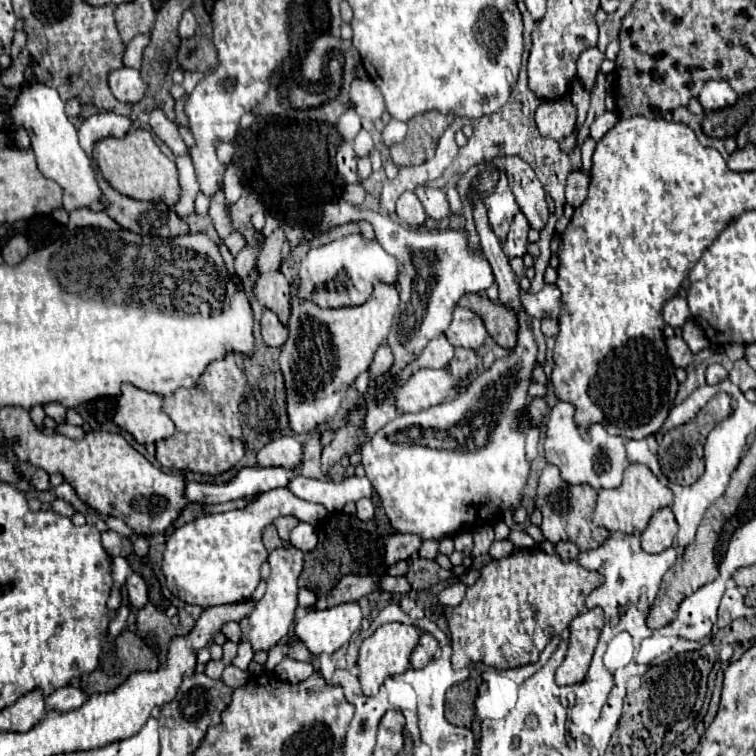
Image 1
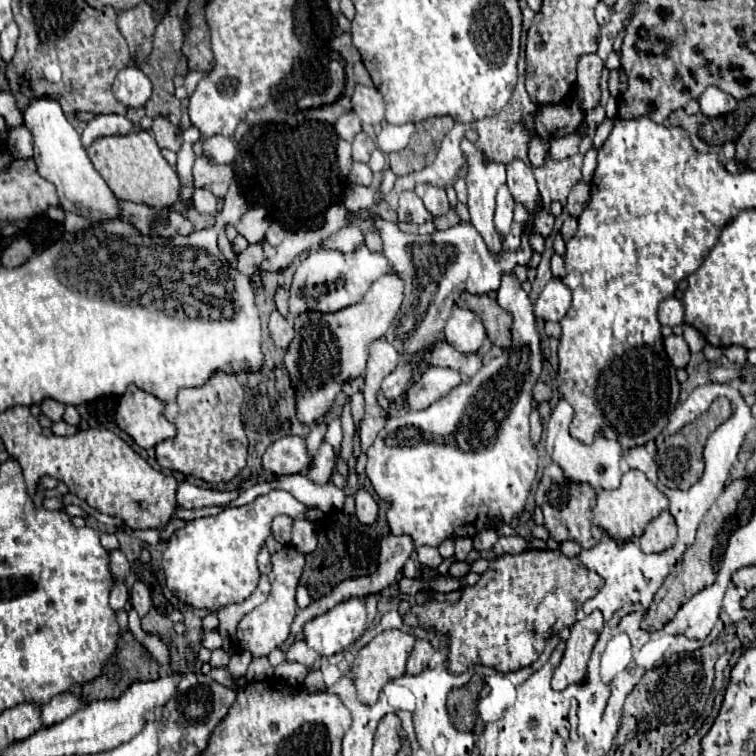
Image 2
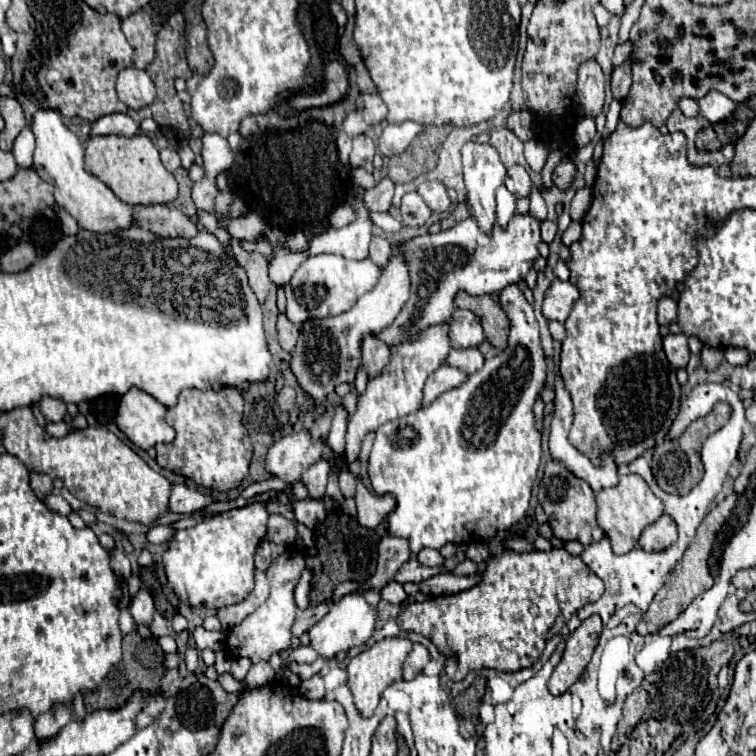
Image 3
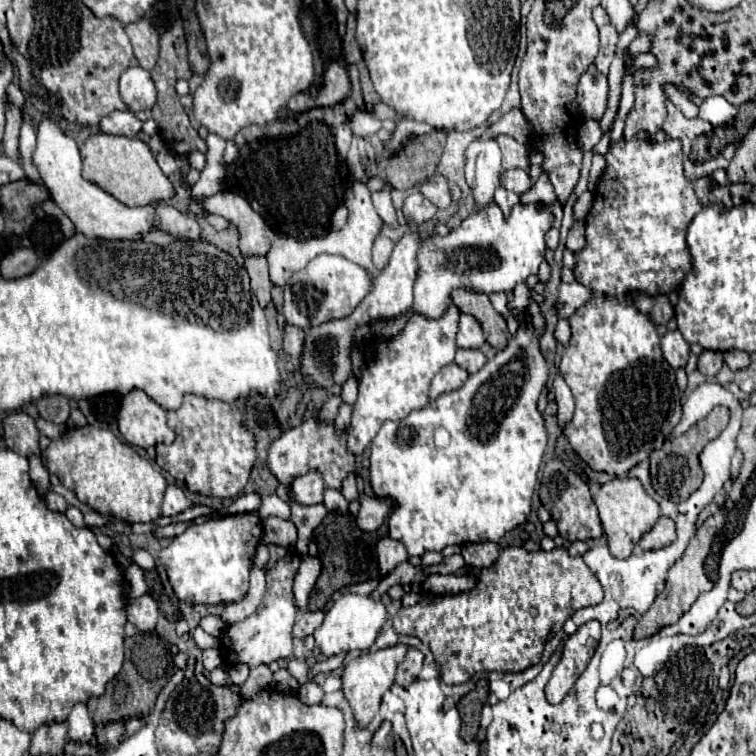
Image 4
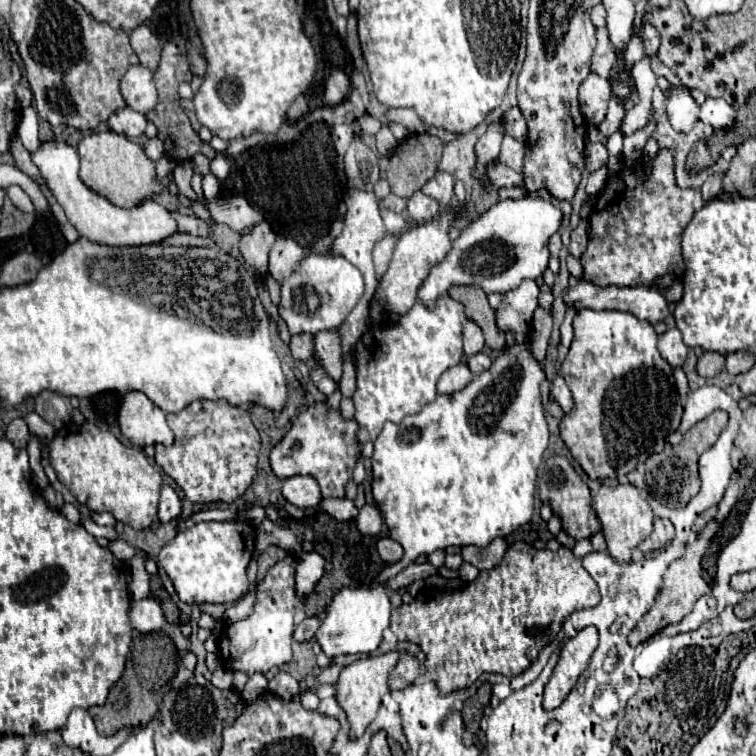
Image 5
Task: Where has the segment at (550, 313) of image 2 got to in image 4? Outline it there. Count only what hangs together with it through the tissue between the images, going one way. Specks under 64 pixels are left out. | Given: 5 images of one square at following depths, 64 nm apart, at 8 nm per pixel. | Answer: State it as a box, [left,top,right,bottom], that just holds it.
[556,282,590,318]

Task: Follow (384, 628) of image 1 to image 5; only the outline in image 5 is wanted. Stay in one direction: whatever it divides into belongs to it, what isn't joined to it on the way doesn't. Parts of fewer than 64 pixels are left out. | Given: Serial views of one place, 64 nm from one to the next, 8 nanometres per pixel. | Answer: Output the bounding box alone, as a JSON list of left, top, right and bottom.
[336,652,402,738]

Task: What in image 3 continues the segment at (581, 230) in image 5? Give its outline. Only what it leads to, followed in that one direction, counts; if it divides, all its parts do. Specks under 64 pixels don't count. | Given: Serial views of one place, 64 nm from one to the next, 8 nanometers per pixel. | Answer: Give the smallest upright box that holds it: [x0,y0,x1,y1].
[562,222,580,246]

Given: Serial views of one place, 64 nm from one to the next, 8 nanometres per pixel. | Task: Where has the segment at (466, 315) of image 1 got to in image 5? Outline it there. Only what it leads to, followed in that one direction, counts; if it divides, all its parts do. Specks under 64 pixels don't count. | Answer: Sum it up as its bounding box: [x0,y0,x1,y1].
[462,320,484,354]

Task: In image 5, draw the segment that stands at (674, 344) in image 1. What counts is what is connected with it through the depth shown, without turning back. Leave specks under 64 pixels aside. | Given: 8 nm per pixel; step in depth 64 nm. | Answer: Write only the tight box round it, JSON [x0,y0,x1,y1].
[658,328,688,368]

